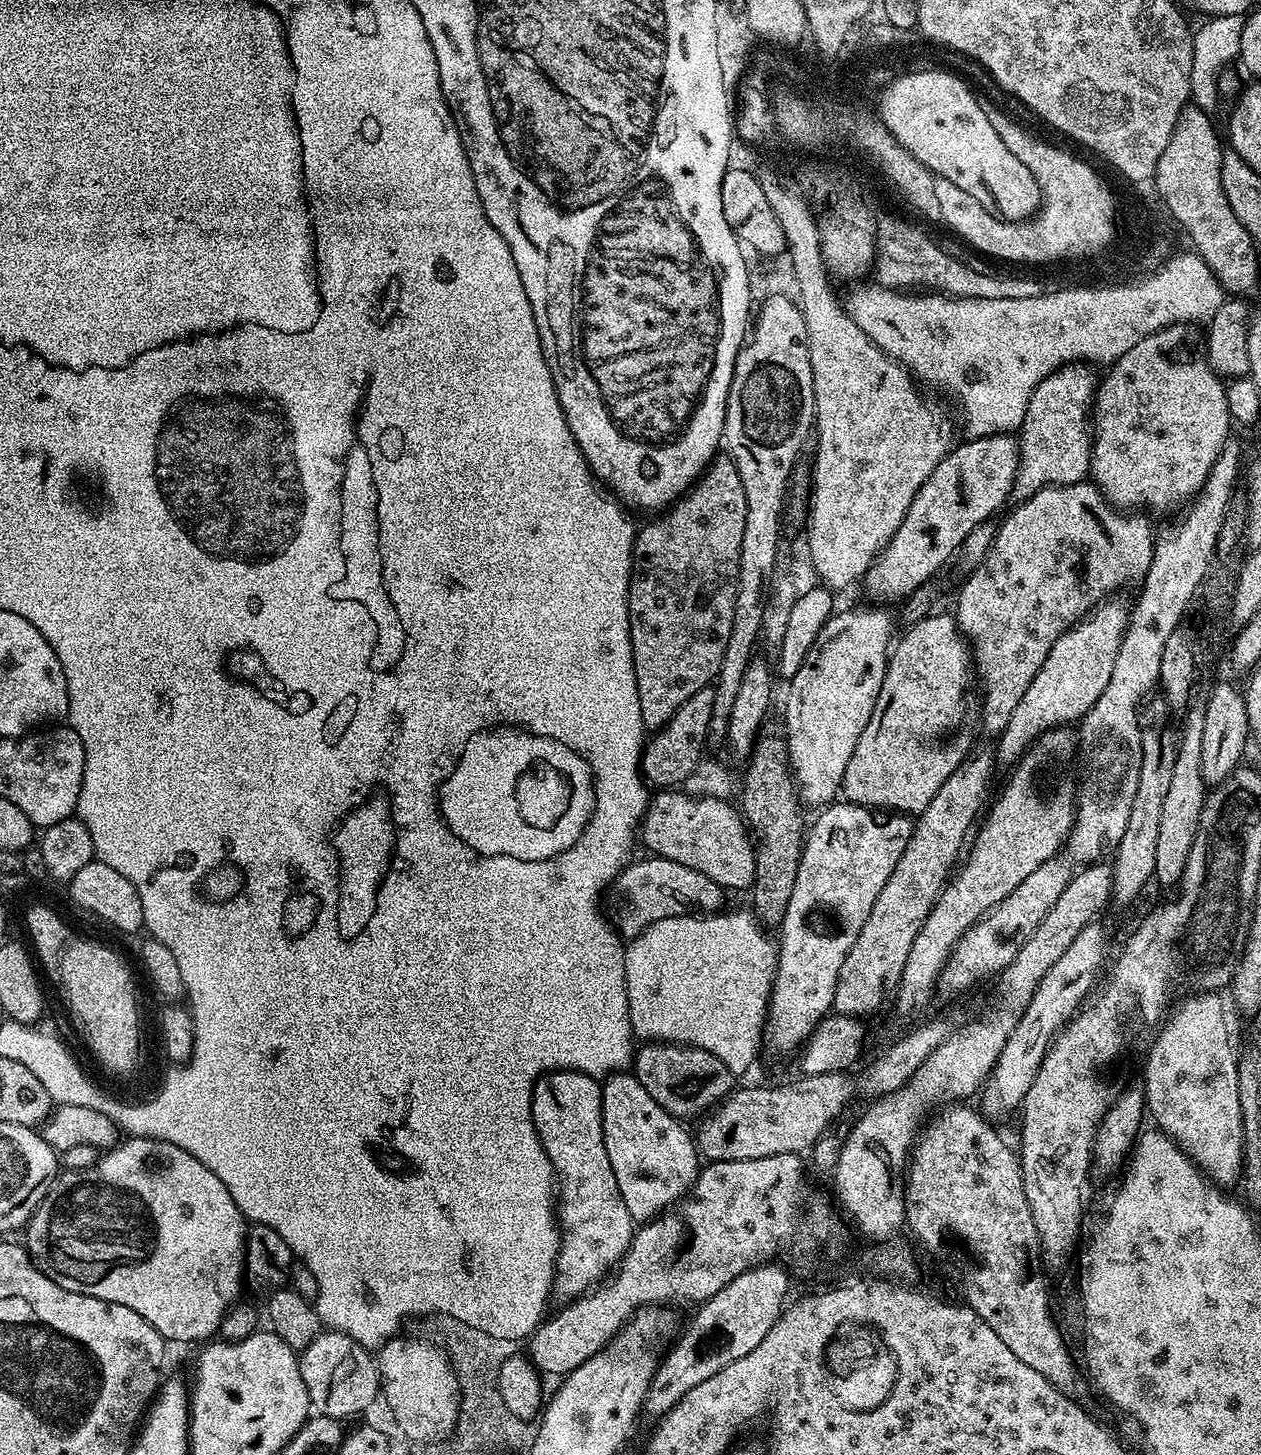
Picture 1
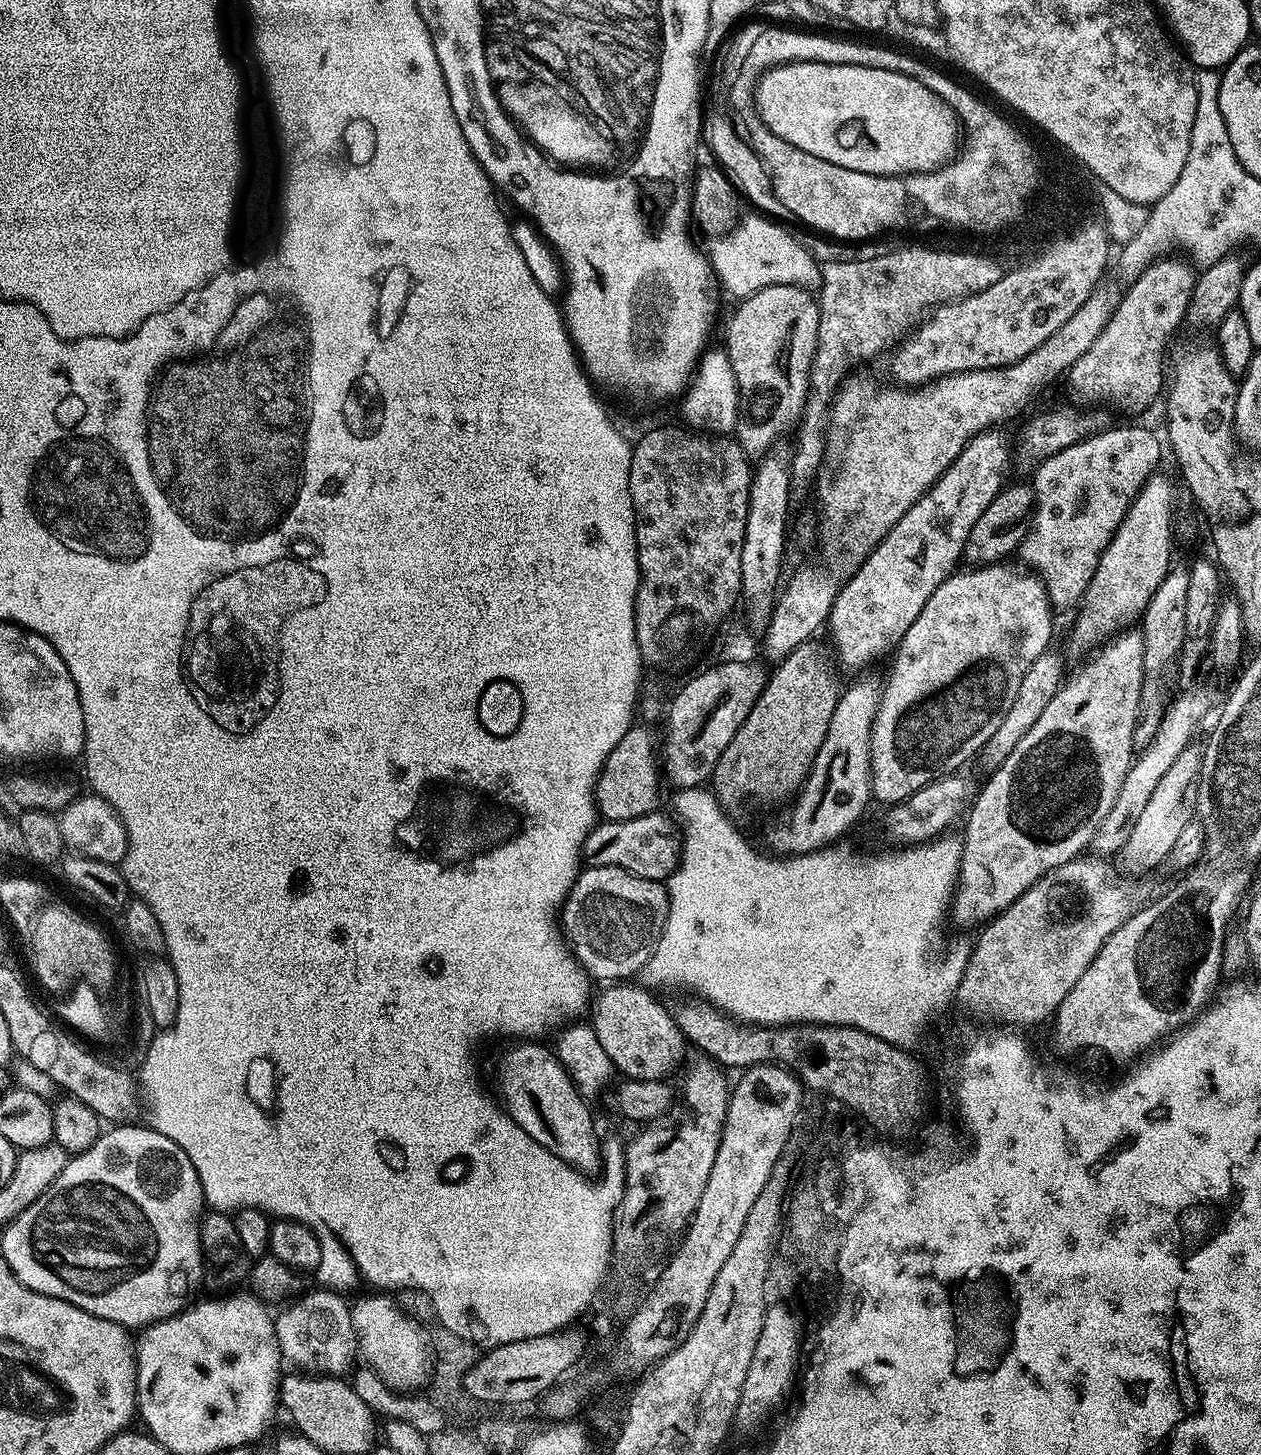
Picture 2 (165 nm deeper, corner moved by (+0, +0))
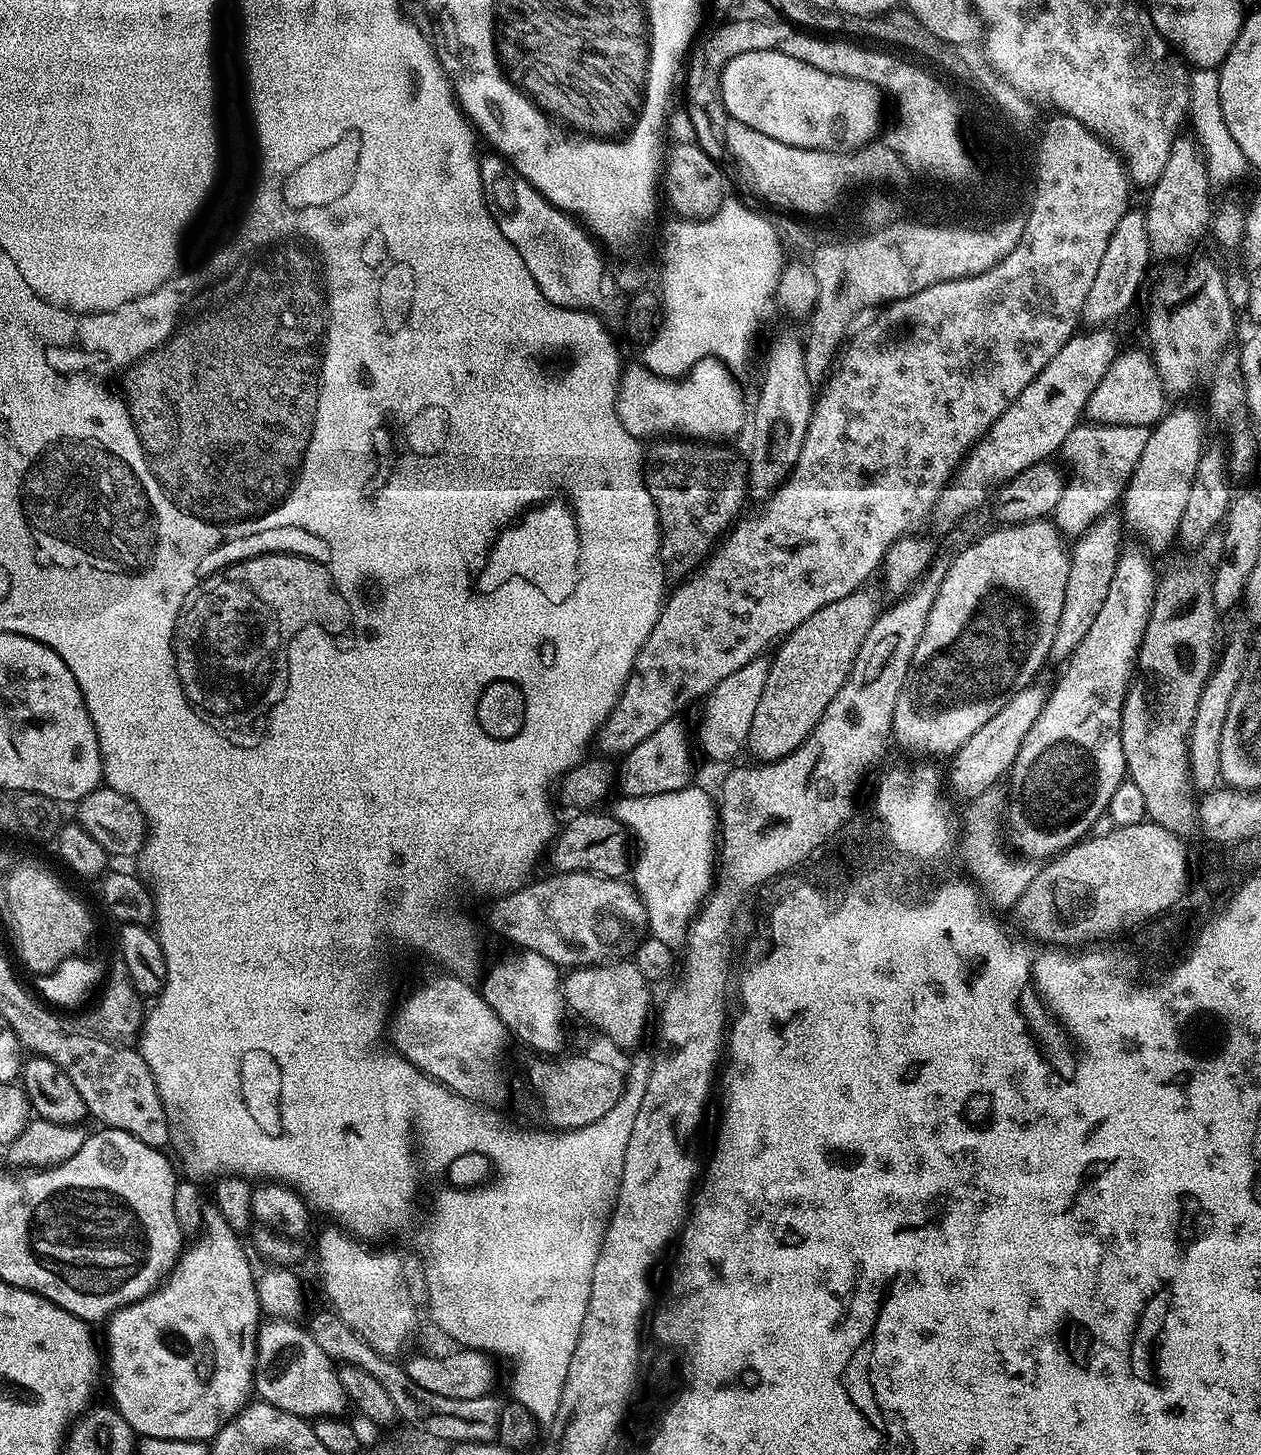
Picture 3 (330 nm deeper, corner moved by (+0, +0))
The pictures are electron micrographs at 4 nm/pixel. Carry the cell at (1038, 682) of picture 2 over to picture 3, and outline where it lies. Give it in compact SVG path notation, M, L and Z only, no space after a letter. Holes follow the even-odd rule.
M1119 515L1100 516L1073 543L1076 545L1071 545L1070 578L1066 580L1066 602L1062 602L1062 619L1058 622L1058 634L1054 634L1051 655L1053 661L1067 661L1072 651L1082 642L1082 638L1090 634L1090 626L1094 626L1094 618L1098 618L1098 610L1102 610L1102 602L1106 602L1106 593L1110 591L1114 566L1125 543L1124 532L1126 533L1126 528Z

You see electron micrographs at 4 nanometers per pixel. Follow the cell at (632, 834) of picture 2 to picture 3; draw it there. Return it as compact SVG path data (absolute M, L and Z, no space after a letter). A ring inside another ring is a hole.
M584 810L581 811L579 814L573 815L576 816L573 818L572 821L569 822L568 825L561 827L559 829L558 835L555 837L554 843L551 845L550 848L550 856L552 852L552 864L557 873L563 874L565 872L592 872L595 876L606 876L609 878L620 878L625 875L629 871L630 868L630 856L628 860L628 844L630 848L630 836L629 833L626 831L624 825L619 824L619 822L616 821L616 817L611 814L605 814L603 816L602 813L600 813L600 810Z

